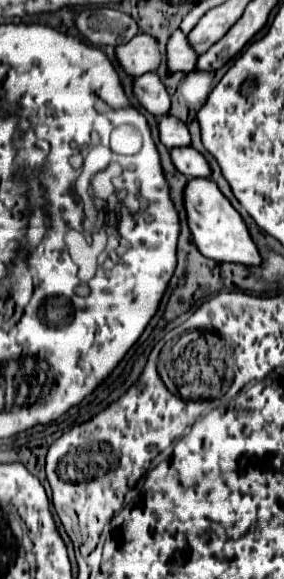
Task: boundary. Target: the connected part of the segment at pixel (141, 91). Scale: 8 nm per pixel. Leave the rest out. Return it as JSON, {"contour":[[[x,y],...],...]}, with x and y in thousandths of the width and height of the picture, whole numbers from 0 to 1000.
{"contour":[[[511,126],[511,130],[482,133],[468,161],[496,174],[496,181],[553,202],[588,199],[602,188],[602,168],[581,157],[581,147],[553,133],[553,126]]]}

